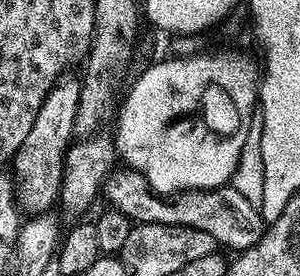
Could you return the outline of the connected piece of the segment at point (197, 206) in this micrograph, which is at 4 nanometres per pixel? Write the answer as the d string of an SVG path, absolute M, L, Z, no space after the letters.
M122 171L126 173L111 172L104 181L104 197L111 201L113 208L117 212L130 218L131 222L147 225L148 223L160 223L161 225L183 225L204 231L204 235L212 235L215 246L227 245L233 251L251 249L264 236L264 222L260 209L248 203L244 195L240 195L233 187L223 187L220 189L205 189L193 193L184 193L171 196L167 199L151 189L150 184L138 173L133 171Z

